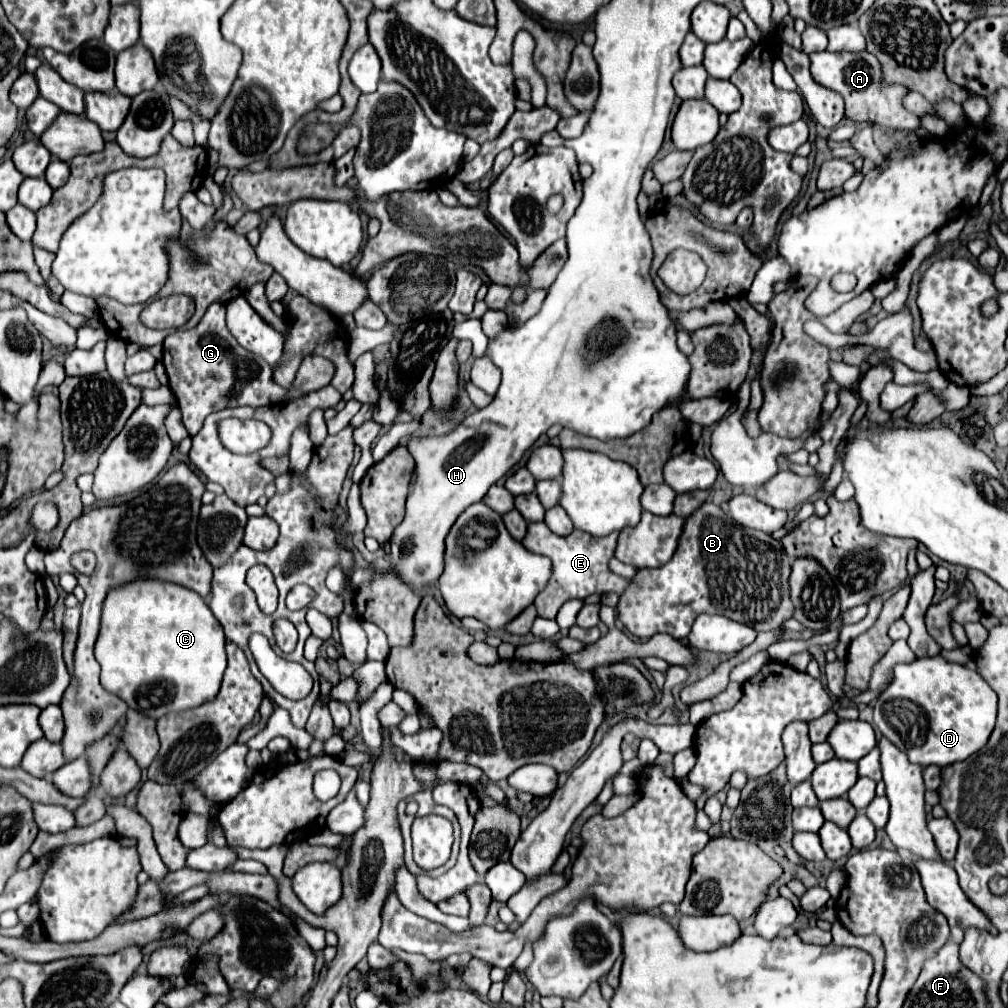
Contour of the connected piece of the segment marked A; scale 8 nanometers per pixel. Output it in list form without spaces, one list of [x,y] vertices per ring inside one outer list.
[[[823,51],[809,55],[809,59],[813,79],[823,87],[829,87],[831,91],[837,91],[845,99],[845,119],[853,123],[883,125],[891,129],[919,129],[919,117],[905,111],[905,107],[901,105],[907,89],[903,85],[881,87],[881,65],[869,51],[861,51],[861,55]]]

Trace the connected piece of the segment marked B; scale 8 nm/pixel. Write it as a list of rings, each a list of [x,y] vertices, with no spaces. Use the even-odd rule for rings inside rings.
[[[705,501],[685,519],[685,531],[681,531],[681,543],[677,545],[673,559],[657,569],[637,569],[635,577],[629,581],[629,589],[623,591],[617,605],[617,617],[623,627],[629,633],[647,639],[655,633],[669,633],[675,639],[685,639],[695,617],[701,613],[725,615],[755,631],[777,631],[793,617],[793,603],[789,599],[789,557],[785,555],[781,541],[773,539],[769,533],[737,525],[731,515],[713,501]]]

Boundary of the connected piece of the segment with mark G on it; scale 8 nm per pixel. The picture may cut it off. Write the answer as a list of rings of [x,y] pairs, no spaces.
[[[211,303],[207,313],[193,329],[173,331],[163,341],[163,365],[169,375],[179,409],[183,409],[183,425],[189,435],[197,435],[209,413],[227,407],[263,407],[269,403],[285,403],[287,389],[273,381],[273,369],[259,357],[245,351],[225,325],[225,307]]]

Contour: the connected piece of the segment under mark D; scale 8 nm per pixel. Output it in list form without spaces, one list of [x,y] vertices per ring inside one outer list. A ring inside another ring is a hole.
[[[941,655],[915,659],[913,663],[895,665],[893,683],[879,695],[875,703],[875,725],[897,749],[901,749],[911,763],[919,763],[923,767],[937,765],[945,767],[955,761],[963,761],[969,755],[977,753],[989,739],[995,727],[997,715],[997,695],[985,683],[985,679],[963,665],[949,663]]]

